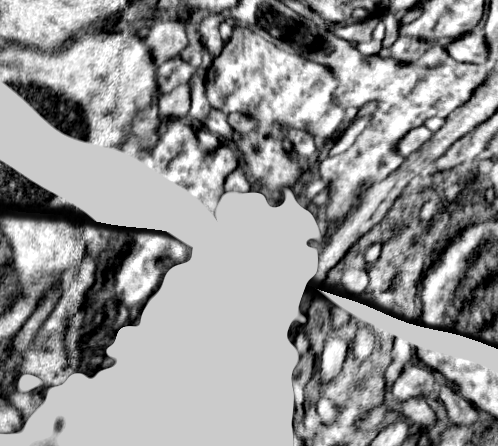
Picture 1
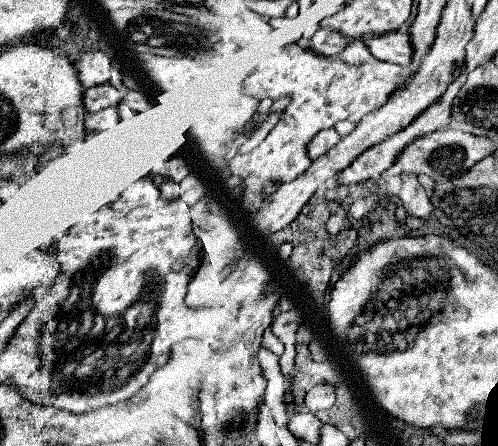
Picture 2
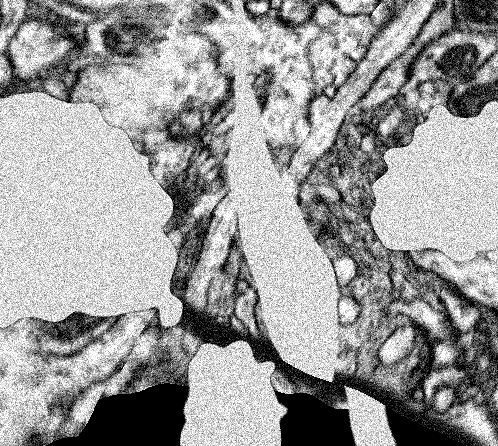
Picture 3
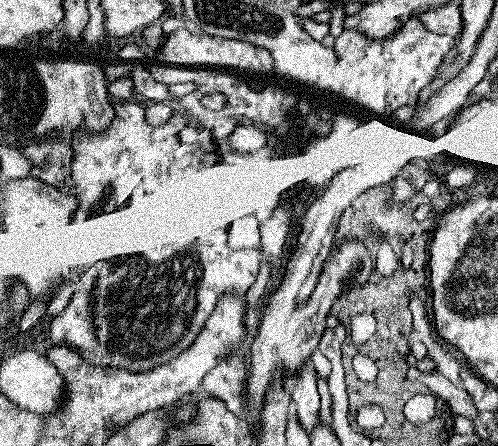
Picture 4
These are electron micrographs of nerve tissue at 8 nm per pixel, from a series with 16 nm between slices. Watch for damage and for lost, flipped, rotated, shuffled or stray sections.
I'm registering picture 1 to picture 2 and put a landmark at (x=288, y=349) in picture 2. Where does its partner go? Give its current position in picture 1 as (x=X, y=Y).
(x=298, y=409)

